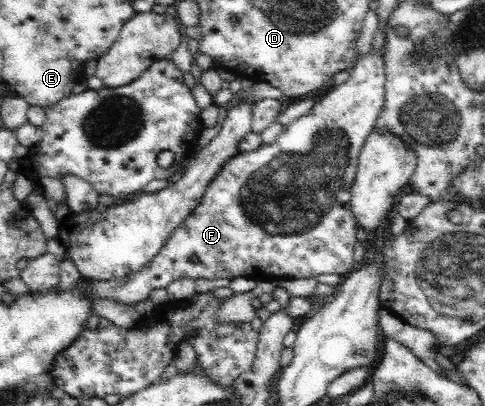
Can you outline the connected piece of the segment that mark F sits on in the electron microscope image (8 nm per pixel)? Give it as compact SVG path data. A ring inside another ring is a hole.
M371 48L366 54L360 56L350 70L348 79L342 84L336 85L303 116L297 118L288 126L284 126L283 132L274 142L269 144L262 143L257 150L232 156L232 159L229 159L227 164L224 164L216 172L216 176L213 176L212 180L208 182L208 186L204 188L204 194L200 196L200 202L192 208L192 212L188 212L188 216L184 216L184 220L180 220L180 226L172 228L172 234L168 236L164 246L160 246L156 256L152 256L150 262L140 266L136 272L132 272L132 274L128 274L124 278L94 281L91 284L91 294L98 299L107 298L123 304L135 304L140 302L140 300L146 301L150 292L155 288L166 288L170 282L180 280L180 278L192 278L194 280L229 278L232 280L238 277L246 277L256 282L278 282L293 278L314 278L321 274L339 274L344 277L350 273L351 269L357 266L353 252L354 244L357 242L356 232L358 232L358 225L354 221L354 215L349 212L350 184L354 180L364 143L368 135L373 131L372 128L376 122L376 117L380 114L384 102L385 74L383 52L384 48Z

